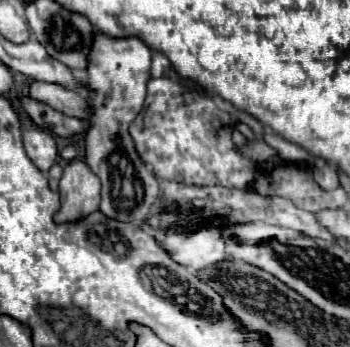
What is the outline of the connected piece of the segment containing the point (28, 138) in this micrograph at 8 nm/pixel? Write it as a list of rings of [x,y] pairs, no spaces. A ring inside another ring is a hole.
[[[31,128],[23,132],[23,146],[31,162],[41,170],[47,172],[57,160],[57,142],[49,130]]]

